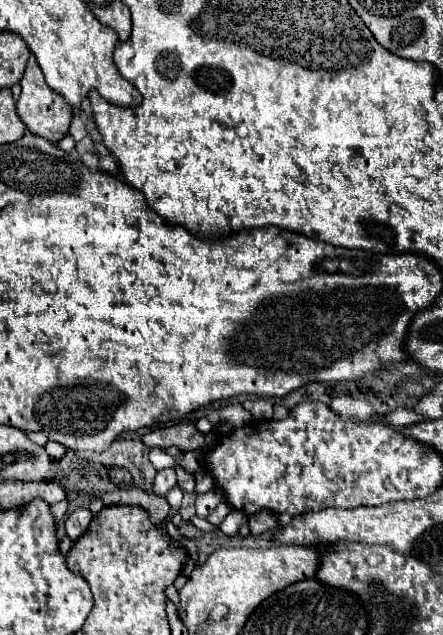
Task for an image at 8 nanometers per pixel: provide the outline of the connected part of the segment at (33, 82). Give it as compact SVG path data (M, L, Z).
M31 58L27 60L27 68L25 74L21 78L21 96L17 102L17 114L21 116L21 120L25 122L27 130L33 134L39 134L43 138L47 138L49 142L57 142L61 140L67 132L69 132L69 124L71 124L71 106L67 106L67 102L63 100L63 96L55 90L51 90L43 78L43 72L37 64L37 60Z

